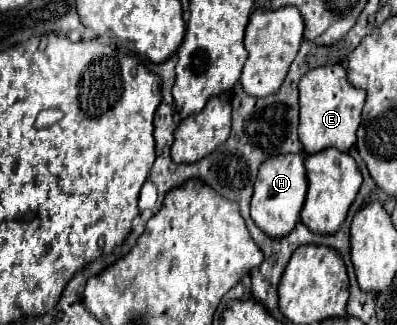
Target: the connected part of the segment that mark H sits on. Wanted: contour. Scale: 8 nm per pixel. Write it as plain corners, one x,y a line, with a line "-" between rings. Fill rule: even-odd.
284,154
284,156
274,156
268,158
256,178
254,184
254,196
252,196
252,220
256,226
266,232
272,238
282,238
288,236
296,222
300,220
300,210
306,200
306,168
304,168
304,156
302,154

